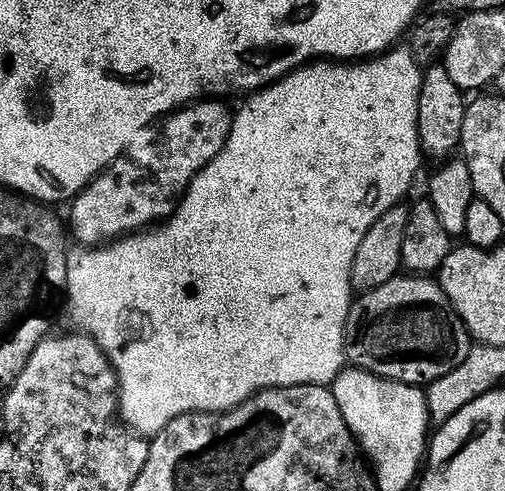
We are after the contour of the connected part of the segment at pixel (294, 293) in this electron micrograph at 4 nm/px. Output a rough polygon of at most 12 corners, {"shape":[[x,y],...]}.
{"shape":[[409,47],[249,93],[158,280],[69,302],[139,434],[333,384]]}

